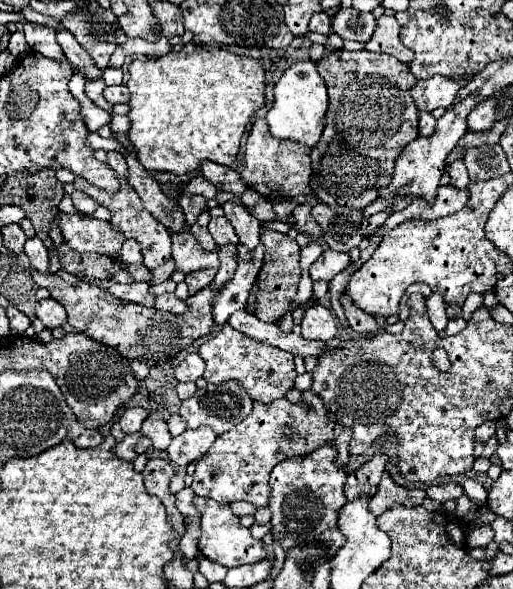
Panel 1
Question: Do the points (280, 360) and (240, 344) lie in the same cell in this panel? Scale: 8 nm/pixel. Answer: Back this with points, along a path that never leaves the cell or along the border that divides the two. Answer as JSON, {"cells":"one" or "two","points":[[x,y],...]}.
{"cells":"one","points":[[256,345]]}

